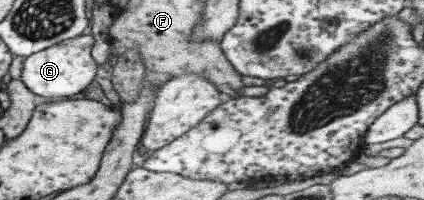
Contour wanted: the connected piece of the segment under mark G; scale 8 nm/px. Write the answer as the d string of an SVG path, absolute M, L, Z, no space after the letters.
M86 32L32 53L22 60L19 79L31 93L46 99L66 99L75 95L83 91L95 76L97 65L89 55L92 45L93 38Z

